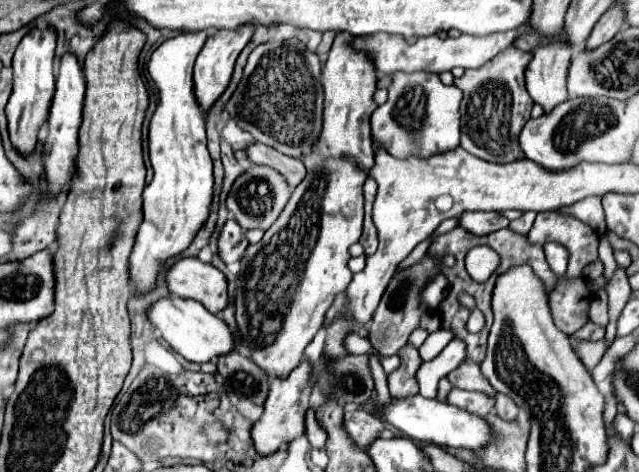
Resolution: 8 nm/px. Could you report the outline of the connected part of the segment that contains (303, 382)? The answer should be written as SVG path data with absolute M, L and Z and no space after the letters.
M303 360L291 372L291 376L287 376L287 380L271 380L269 396L263 406L263 416L251 428L251 440L253 440L253 446L259 456L271 456L277 450L281 450L283 446L291 444L295 438L303 436L303 432L305 432L303 416L305 416L305 410L311 406L309 404L311 388L307 388L307 376L311 376L311 366Z

